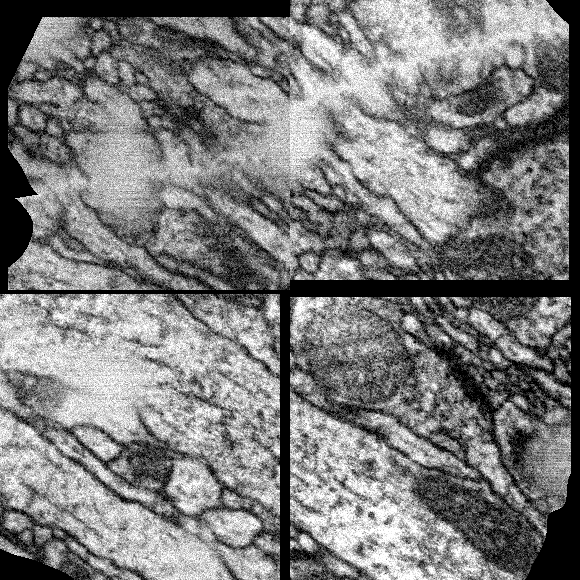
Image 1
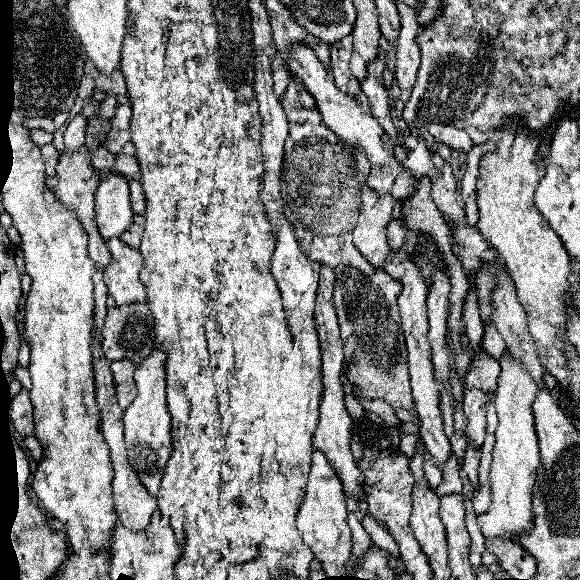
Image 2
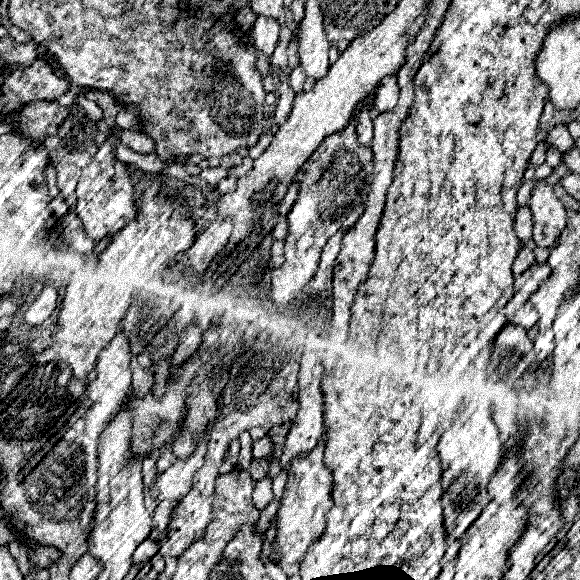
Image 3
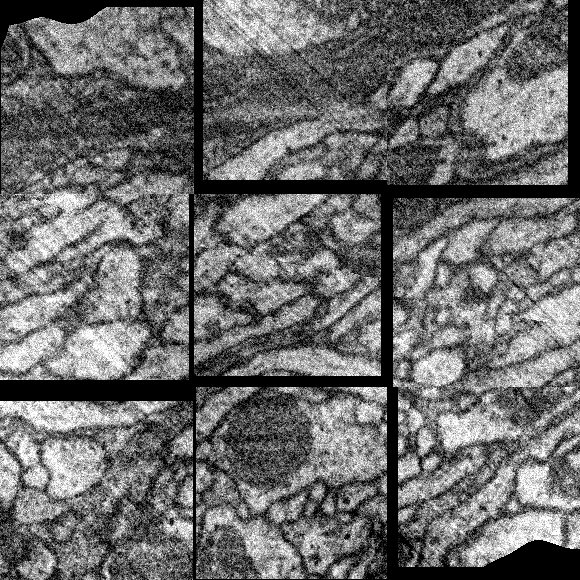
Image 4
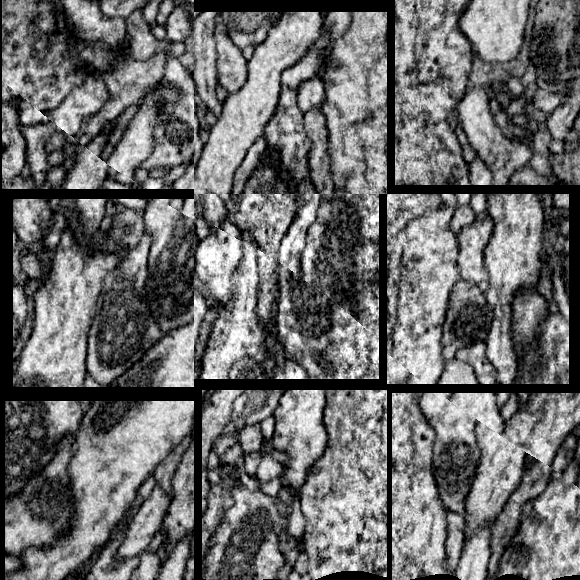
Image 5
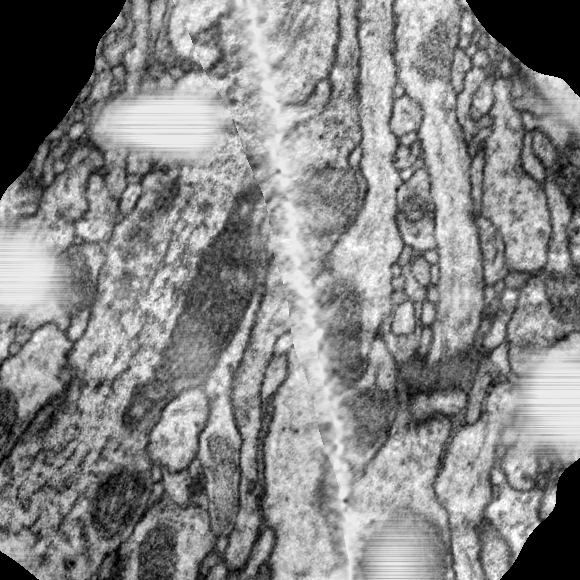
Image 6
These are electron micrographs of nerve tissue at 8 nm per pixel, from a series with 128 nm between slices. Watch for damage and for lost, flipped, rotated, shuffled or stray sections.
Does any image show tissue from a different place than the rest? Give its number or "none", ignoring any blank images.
4

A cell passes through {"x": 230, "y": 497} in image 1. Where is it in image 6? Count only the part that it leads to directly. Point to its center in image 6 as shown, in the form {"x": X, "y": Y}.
{"x": 133, "y": 192}

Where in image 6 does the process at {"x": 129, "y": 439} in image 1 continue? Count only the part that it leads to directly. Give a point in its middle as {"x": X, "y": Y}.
{"x": 36, "y": 375}

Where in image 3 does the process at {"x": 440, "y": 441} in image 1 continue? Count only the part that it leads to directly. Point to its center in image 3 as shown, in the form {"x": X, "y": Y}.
{"x": 387, "y": 93}

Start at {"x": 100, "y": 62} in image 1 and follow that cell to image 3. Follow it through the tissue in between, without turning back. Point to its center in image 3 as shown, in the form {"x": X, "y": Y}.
{"x": 82, "y": 575}

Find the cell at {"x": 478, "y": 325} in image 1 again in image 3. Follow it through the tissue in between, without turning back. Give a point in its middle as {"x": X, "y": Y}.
{"x": 265, "y": 30}

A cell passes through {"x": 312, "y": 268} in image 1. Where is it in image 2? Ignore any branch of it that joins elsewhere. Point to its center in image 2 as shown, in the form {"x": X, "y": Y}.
{"x": 397, "y": 230}

